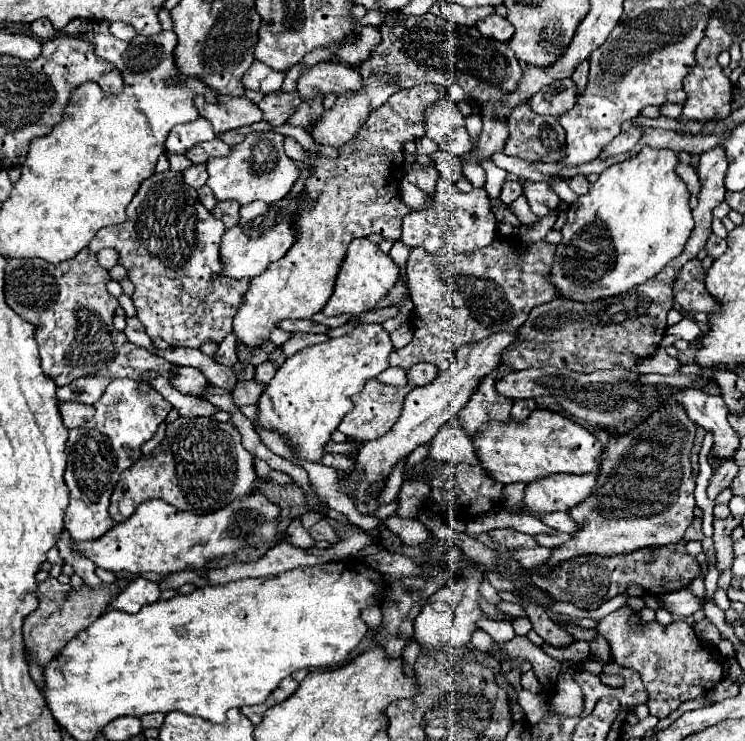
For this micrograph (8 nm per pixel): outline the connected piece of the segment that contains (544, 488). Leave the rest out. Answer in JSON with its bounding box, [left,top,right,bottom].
[524,473,596,513]

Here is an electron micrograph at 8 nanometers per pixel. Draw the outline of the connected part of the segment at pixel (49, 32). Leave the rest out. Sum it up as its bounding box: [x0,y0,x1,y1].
[30,21,56,41]

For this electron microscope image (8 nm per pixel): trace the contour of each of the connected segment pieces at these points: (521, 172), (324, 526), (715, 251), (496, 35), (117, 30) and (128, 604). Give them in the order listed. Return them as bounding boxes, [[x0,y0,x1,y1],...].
[[492,153,546,181],[310,519,338,543],[706,233,726,259],[476,13,514,41],[110,23,136,41],[112,577,160,613]]

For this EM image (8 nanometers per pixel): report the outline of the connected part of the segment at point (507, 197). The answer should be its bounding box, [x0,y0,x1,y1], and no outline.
[500,181,522,203]

